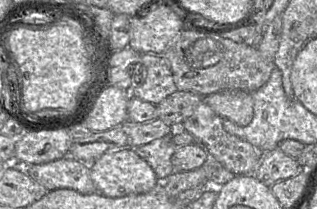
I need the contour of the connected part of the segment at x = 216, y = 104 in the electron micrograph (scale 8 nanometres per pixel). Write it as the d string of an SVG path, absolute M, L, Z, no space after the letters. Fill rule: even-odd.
M225 90L203 97L203 101L222 119L245 127L253 119L253 99L241 90Z

